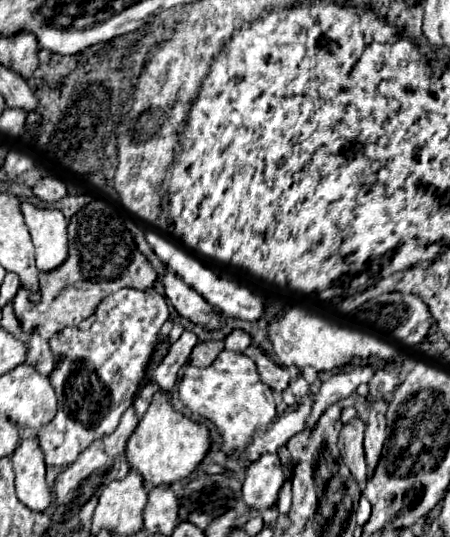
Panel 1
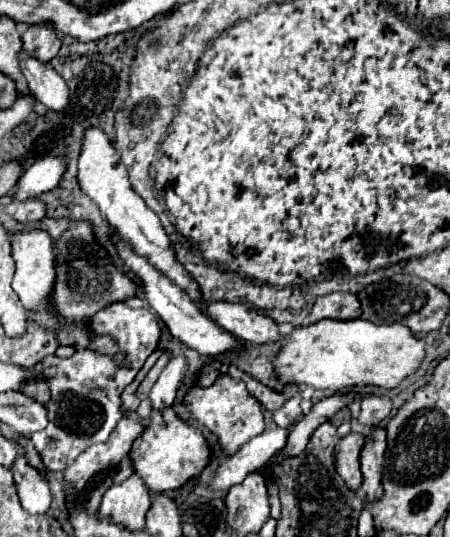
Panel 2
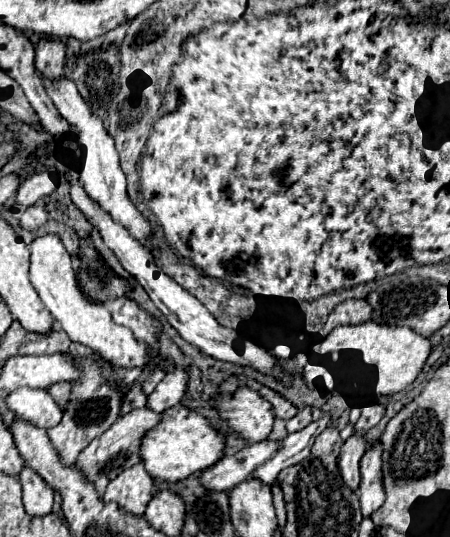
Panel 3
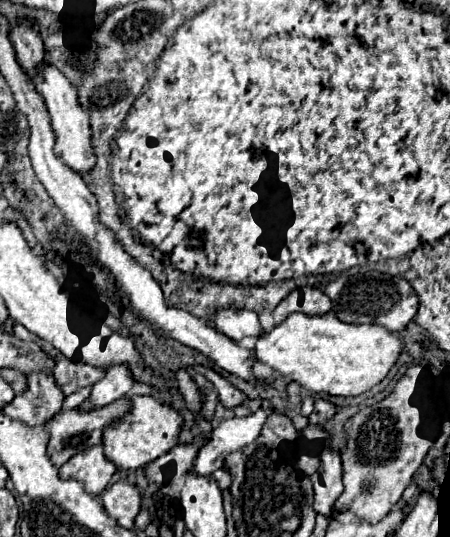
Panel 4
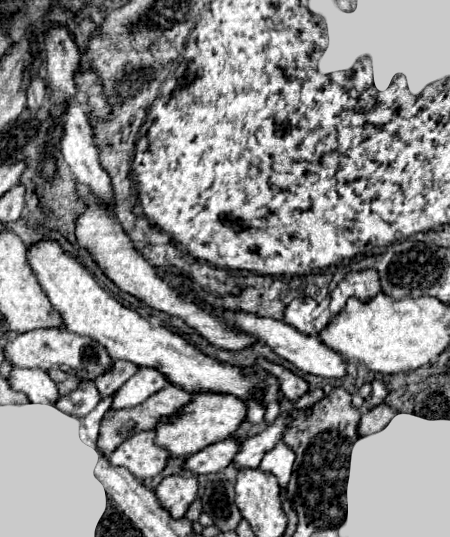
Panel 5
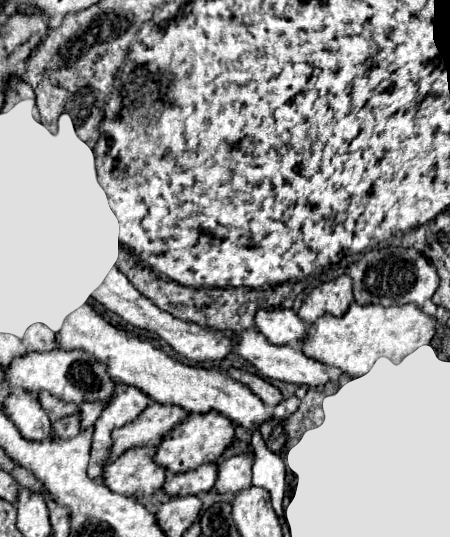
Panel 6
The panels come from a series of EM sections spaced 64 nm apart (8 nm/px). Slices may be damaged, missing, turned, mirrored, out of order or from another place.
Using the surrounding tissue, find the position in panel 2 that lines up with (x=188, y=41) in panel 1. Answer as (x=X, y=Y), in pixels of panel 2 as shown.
(x=187, y=37)

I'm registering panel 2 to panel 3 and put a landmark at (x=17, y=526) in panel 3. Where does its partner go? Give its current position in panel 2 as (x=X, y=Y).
(x=14, y=525)

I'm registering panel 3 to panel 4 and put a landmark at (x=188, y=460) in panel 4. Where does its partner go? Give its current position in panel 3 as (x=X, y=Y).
(x=237, y=473)

